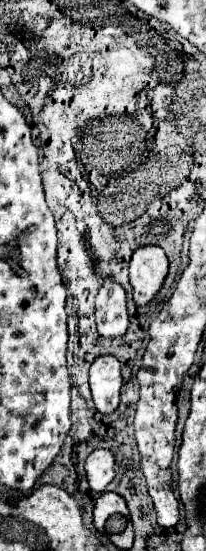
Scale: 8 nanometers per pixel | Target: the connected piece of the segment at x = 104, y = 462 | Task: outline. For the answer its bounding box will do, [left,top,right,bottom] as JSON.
[86,450,114,492]

